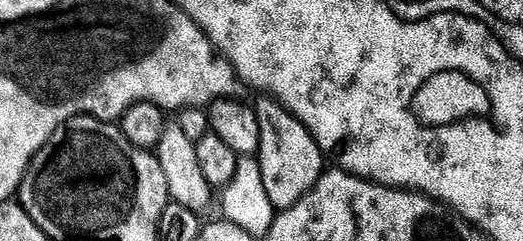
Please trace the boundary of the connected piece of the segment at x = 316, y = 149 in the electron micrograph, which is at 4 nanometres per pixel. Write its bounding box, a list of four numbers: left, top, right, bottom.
[253,96,324,211]

